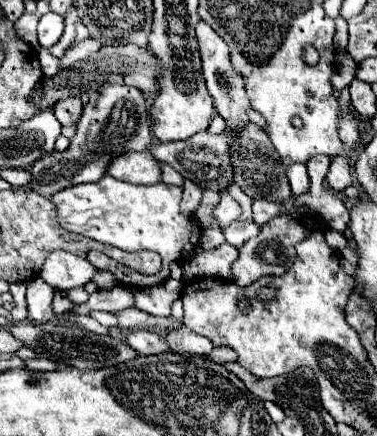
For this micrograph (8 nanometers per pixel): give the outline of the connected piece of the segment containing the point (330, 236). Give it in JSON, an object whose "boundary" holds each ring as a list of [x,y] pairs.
{"boundary":[[[332,228],[326,230],[326,242],[328,242],[330,248],[334,248],[334,250],[342,250],[342,248],[346,246],[344,236],[342,236],[338,230],[332,230]]]}

